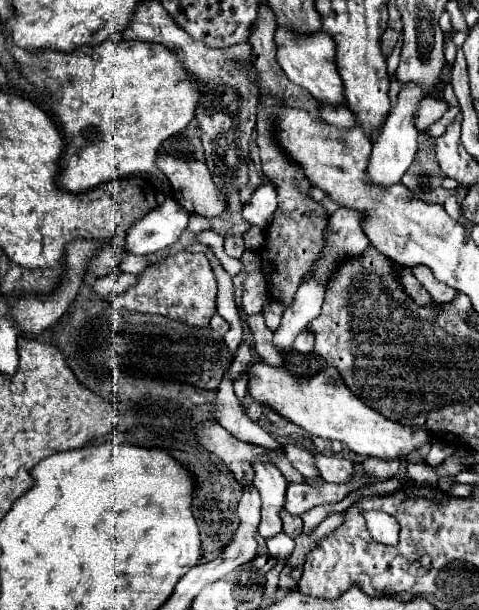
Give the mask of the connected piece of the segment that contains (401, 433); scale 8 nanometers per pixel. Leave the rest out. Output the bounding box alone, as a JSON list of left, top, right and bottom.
[249,362,431,460]

